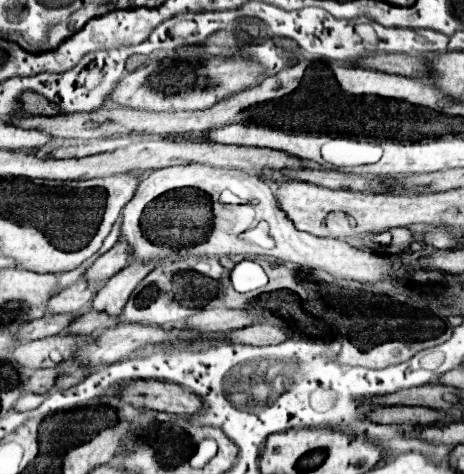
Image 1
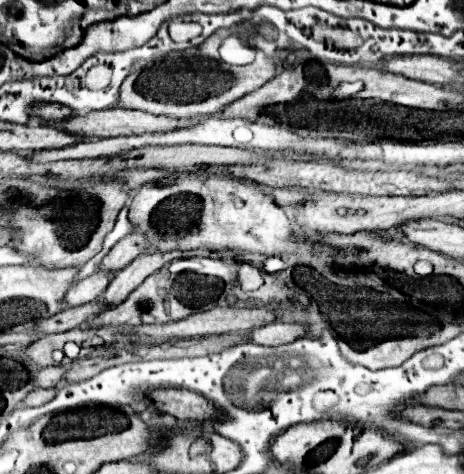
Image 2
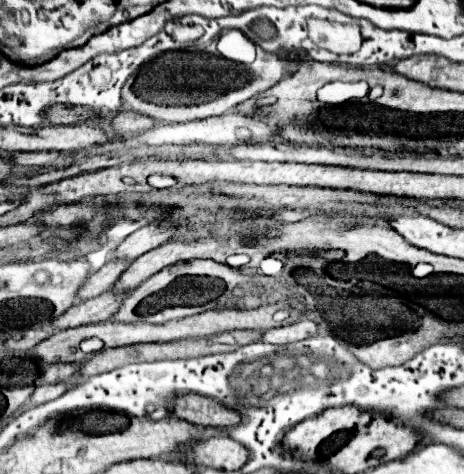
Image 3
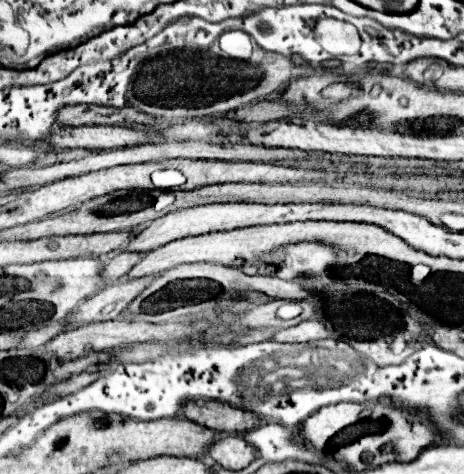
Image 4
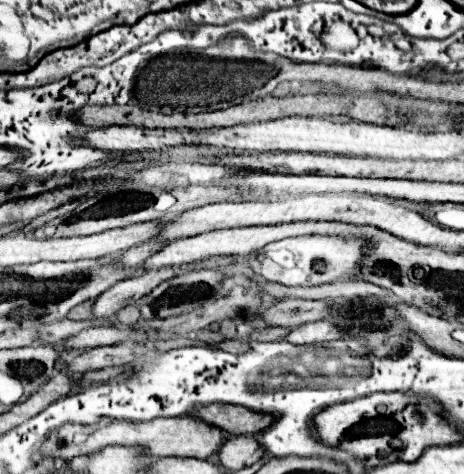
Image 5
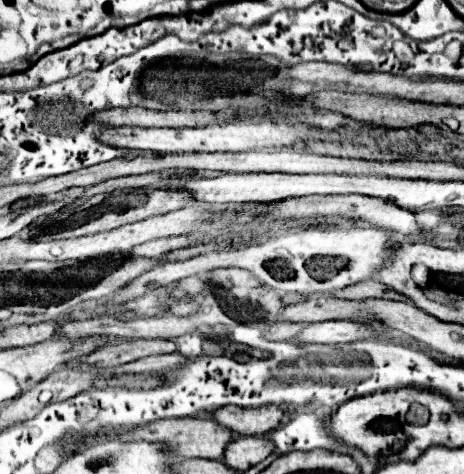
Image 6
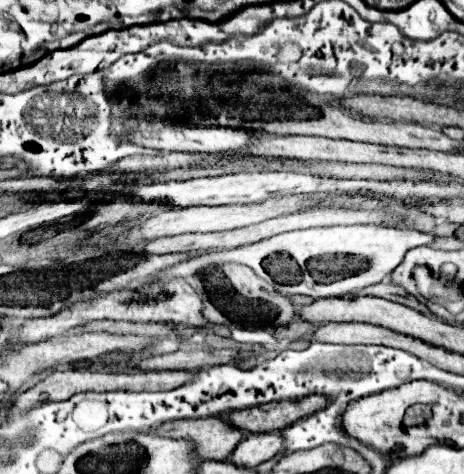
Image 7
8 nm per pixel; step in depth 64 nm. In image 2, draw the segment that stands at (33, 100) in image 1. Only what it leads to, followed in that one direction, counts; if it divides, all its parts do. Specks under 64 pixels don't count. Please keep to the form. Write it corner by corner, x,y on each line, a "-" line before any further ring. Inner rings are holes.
38,104
34,108
34,112
36,112
36,116
40,116
46,122
64,122
70,116
74,116
74,112
70,108
60,106
60,104

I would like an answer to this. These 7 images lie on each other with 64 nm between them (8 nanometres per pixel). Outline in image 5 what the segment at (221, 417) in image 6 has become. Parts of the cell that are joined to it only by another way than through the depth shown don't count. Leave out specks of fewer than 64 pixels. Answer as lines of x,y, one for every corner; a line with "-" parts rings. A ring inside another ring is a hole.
210,404
210,406
198,408
196,418
208,424
216,424
220,430
232,436
258,434
274,422
272,414
262,414
242,406
232,406
232,404

